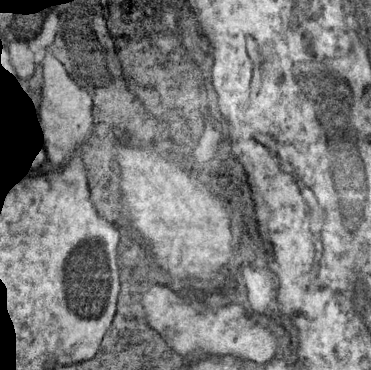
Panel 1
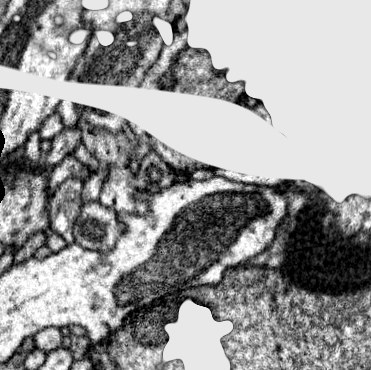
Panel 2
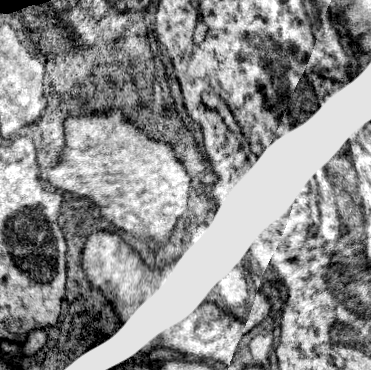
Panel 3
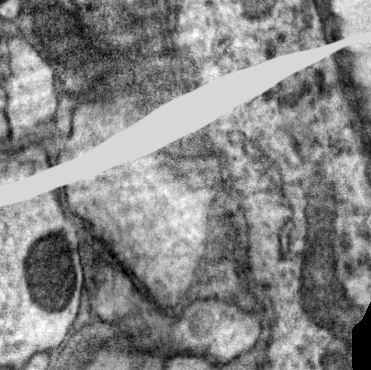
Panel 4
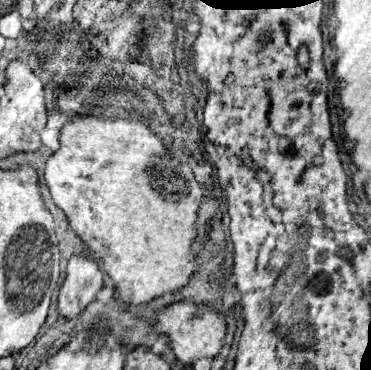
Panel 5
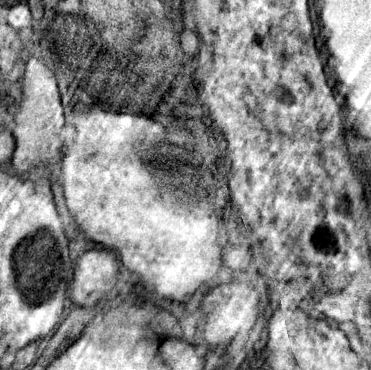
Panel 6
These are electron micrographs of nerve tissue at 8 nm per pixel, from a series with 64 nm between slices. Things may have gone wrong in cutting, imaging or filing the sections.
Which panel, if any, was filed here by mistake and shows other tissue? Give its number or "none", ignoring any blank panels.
2

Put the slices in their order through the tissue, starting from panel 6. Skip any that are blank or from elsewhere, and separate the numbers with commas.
6, 5, 4, 3, 1

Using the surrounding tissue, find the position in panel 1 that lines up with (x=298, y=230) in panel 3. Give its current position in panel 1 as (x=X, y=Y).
(x=305, y=258)

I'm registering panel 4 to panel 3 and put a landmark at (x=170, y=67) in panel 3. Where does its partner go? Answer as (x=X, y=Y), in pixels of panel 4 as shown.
(x=183, y=79)

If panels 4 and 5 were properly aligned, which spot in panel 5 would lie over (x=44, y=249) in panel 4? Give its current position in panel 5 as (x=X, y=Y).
(x=27, y=237)

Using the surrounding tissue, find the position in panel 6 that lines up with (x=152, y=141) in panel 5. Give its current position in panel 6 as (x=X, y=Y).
(x=154, y=131)

